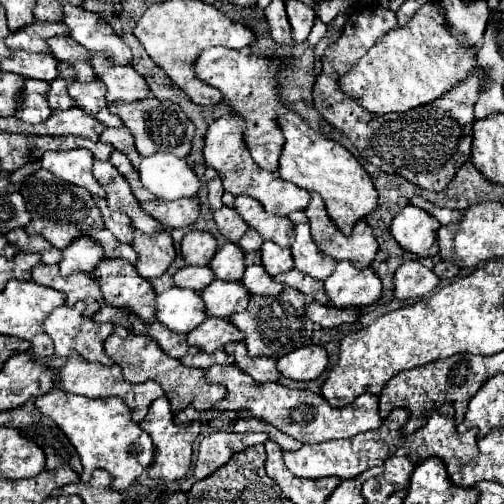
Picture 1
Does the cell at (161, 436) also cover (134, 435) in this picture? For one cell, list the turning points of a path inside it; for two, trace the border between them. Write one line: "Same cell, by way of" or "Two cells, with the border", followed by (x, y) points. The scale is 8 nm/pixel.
Two cells, with the border (135, 483), (138, 476), (152, 463), (154, 455), (152, 439), (147, 432), (140, 428), (139, 423)

